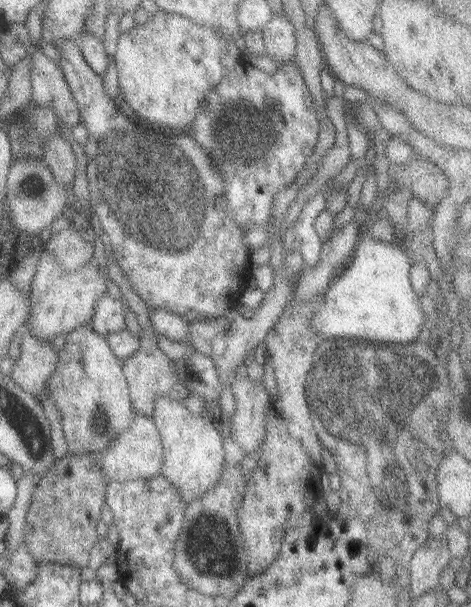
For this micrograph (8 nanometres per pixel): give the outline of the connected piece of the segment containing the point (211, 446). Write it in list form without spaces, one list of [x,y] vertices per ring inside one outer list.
[[[162,395],[155,398],[151,418],[162,444],[160,475],[176,489],[186,504],[202,497],[210,487],[214,487],[222,471],[223,428],[215,415],[211,411],[192,416],[181,401]]]

